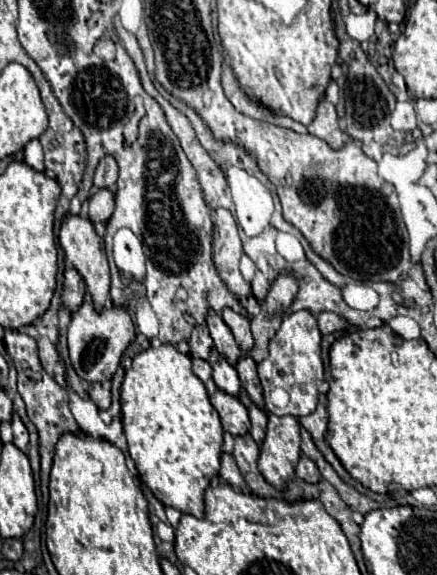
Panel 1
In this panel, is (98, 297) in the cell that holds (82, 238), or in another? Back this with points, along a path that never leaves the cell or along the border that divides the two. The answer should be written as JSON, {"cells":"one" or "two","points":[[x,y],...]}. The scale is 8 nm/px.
{"cells":"one","points":[[94,277]]}

